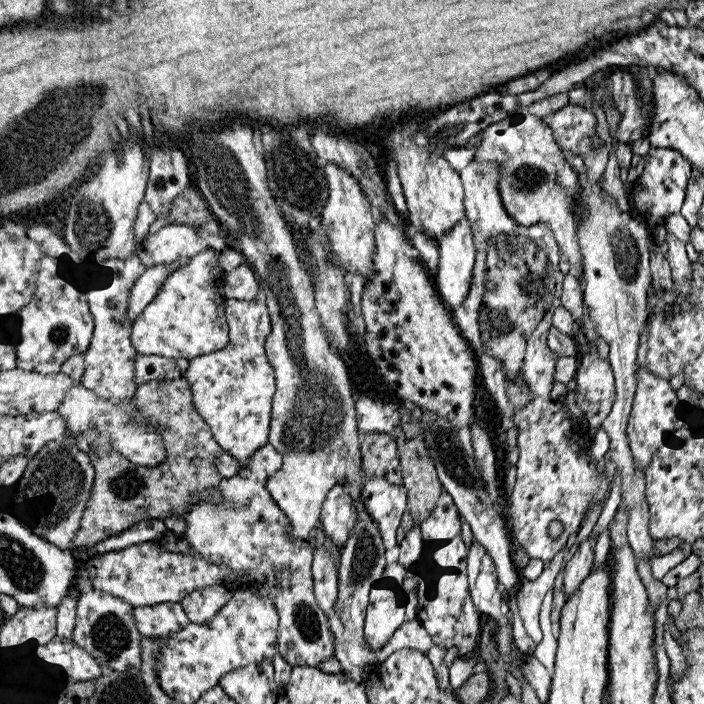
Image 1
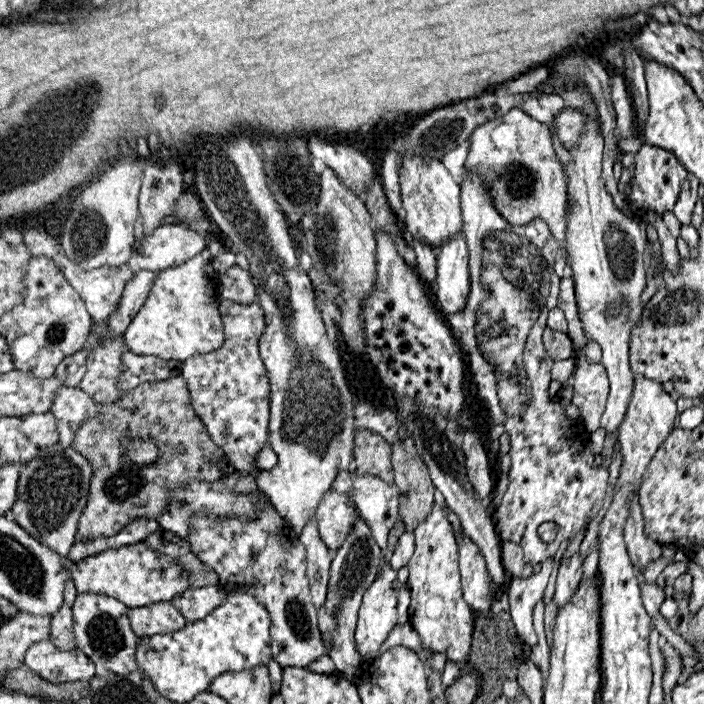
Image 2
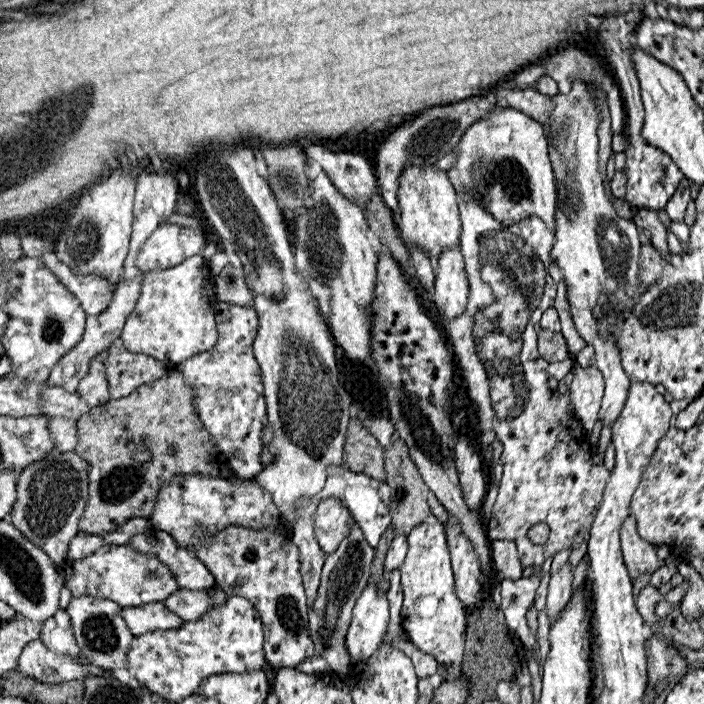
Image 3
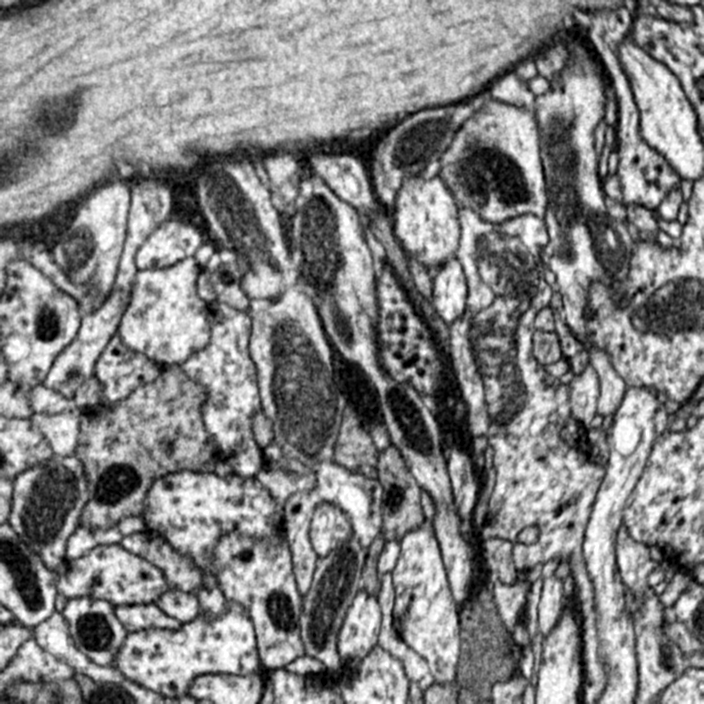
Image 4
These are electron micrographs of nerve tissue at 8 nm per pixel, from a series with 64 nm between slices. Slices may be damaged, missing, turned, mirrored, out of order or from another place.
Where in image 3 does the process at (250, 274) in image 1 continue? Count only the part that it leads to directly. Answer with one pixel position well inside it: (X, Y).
(230, 285)

